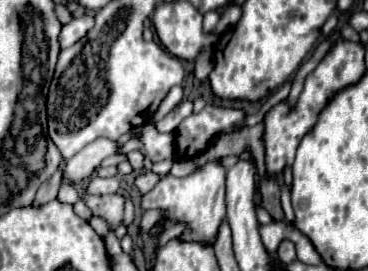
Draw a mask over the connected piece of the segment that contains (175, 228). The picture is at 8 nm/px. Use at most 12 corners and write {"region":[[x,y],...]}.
{"region":[[167,221],[158,245],[179,236],[185,223]]}

